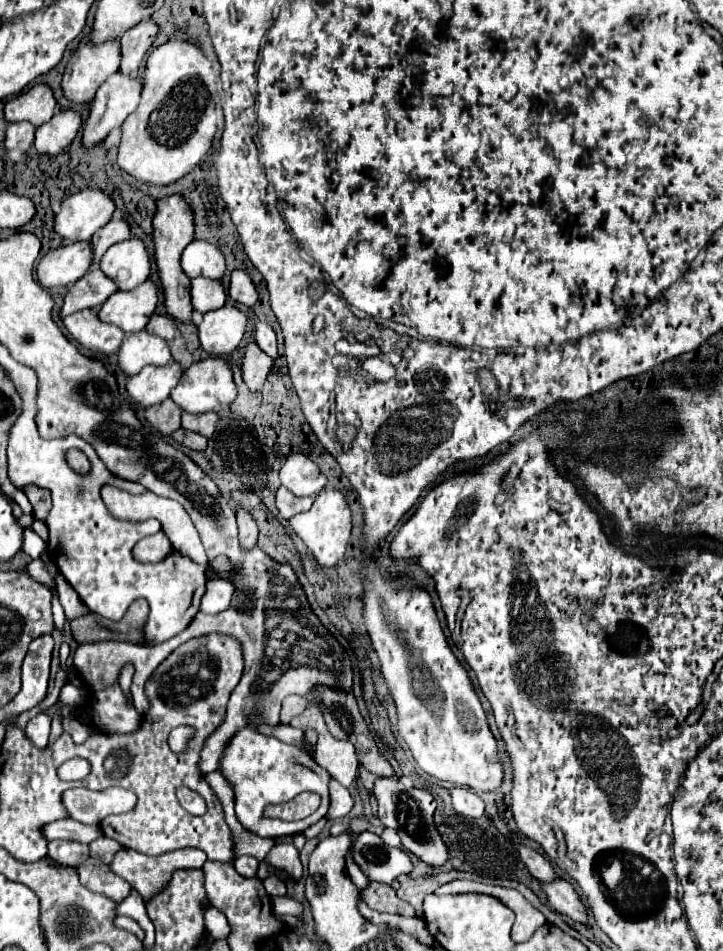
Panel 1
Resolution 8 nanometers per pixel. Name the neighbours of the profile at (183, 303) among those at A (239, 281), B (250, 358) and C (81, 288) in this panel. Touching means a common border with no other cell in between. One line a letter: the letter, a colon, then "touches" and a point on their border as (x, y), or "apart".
A: apart
B: apart
C: apart

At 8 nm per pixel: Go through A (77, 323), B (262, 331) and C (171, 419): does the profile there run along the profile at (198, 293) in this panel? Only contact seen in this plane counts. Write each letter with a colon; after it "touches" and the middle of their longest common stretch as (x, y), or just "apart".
A: apart
B: apart
C: apart

